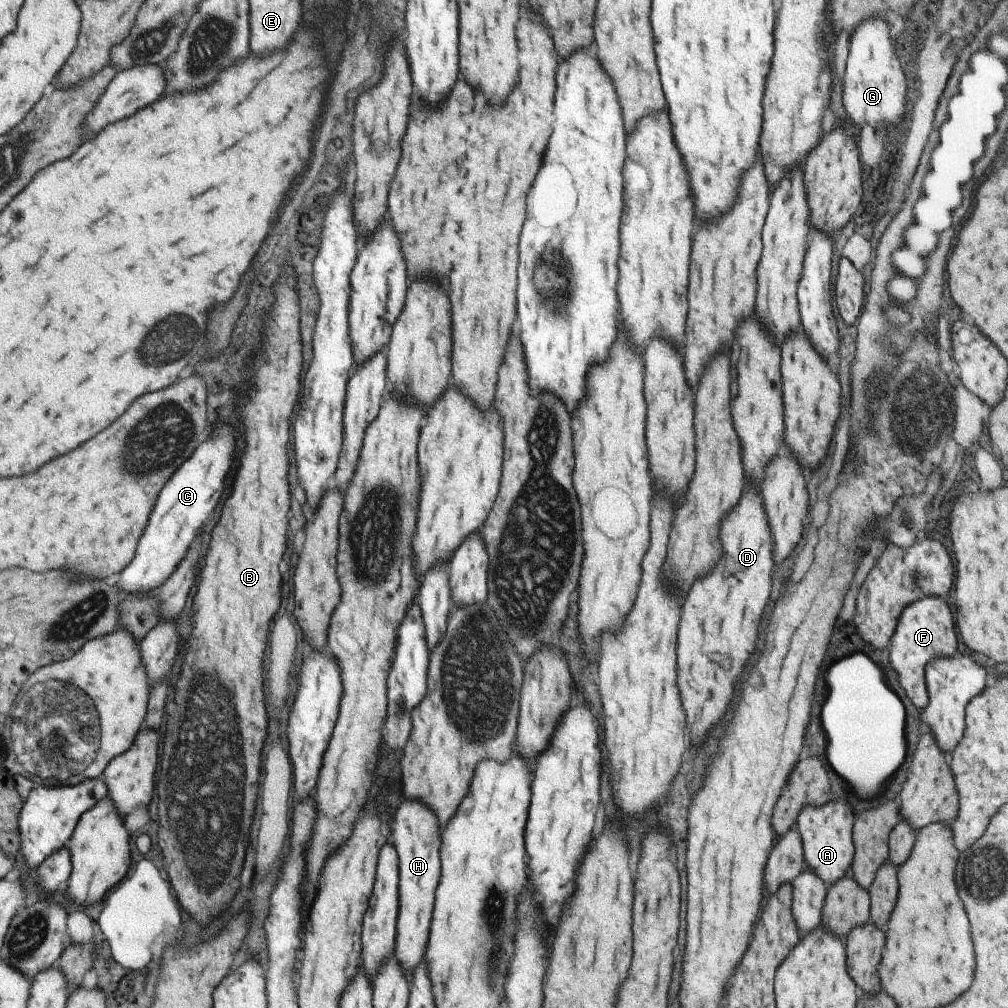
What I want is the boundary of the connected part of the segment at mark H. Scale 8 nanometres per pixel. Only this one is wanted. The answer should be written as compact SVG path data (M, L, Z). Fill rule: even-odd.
M402 801L393 815L389 842L398 858L398 911L393 955L407 980L424 958L431 922L433 892L439 878L439 828L435 816L423 803Z

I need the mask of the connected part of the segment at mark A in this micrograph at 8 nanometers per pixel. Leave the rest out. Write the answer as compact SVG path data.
M831 800L822 807L804 807L797 815L795 827L802 842L805 867L827 887L848 874L854 855L853 821L854 813L846 803Z

